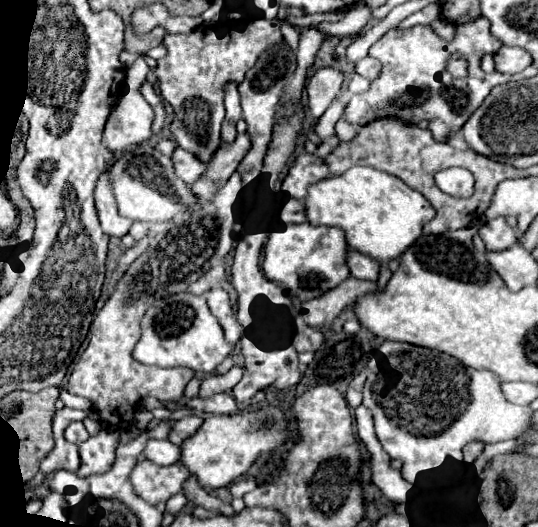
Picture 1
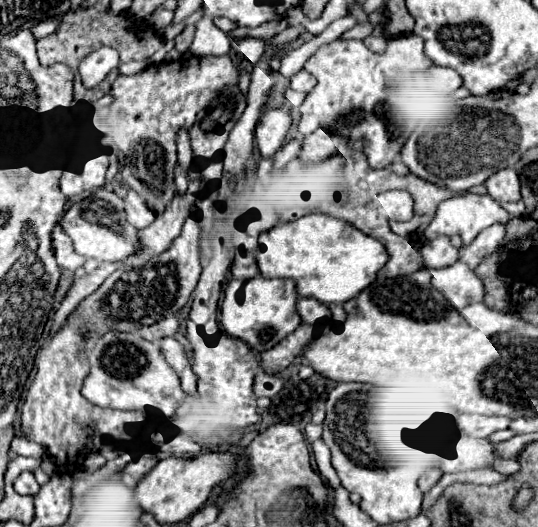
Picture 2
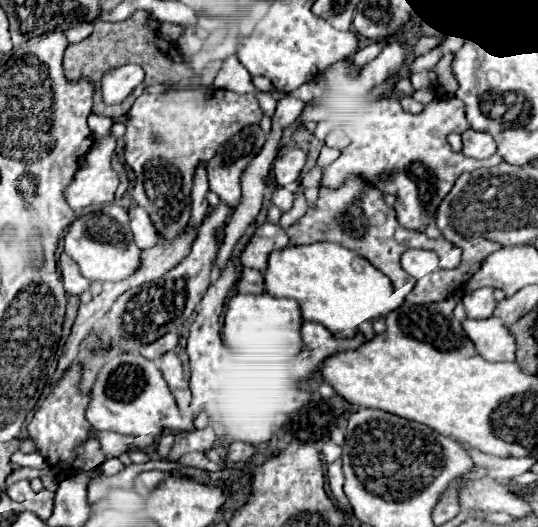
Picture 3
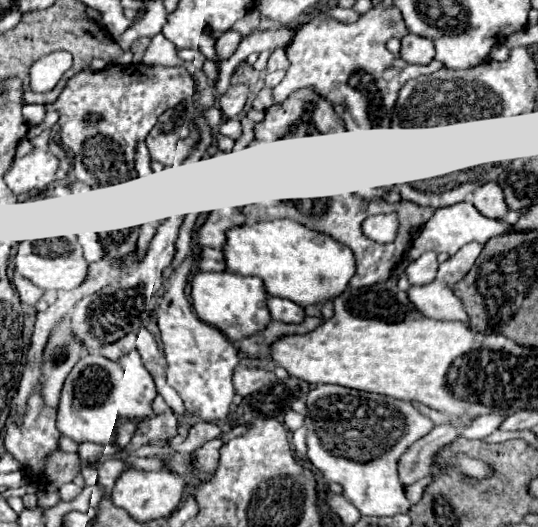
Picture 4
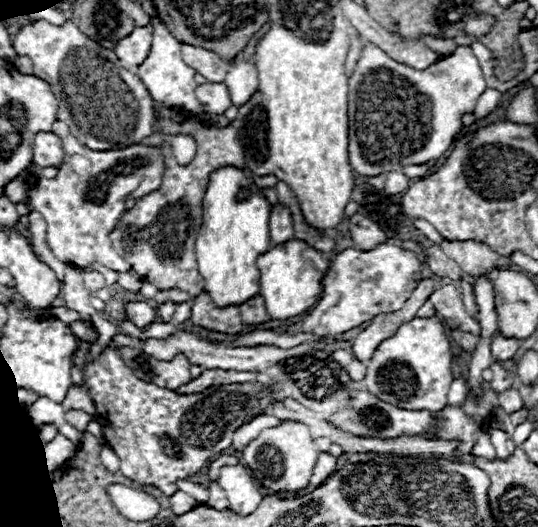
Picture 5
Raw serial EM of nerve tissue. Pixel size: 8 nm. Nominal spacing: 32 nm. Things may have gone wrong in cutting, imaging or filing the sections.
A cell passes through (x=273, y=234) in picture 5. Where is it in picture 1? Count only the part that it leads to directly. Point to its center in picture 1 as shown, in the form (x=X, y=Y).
(x=361, y=267)

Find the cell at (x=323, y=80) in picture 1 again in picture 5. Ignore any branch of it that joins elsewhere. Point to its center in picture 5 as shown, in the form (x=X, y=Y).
(x=141, y=313)

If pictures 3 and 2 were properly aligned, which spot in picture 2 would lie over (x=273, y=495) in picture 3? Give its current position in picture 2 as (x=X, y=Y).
(x=262, y=470)

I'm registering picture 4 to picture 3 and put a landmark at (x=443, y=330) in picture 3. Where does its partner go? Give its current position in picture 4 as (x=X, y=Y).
(x=391, y=305)

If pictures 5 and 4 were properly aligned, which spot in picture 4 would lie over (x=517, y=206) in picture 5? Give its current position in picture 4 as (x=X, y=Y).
(x=237, y=519)

